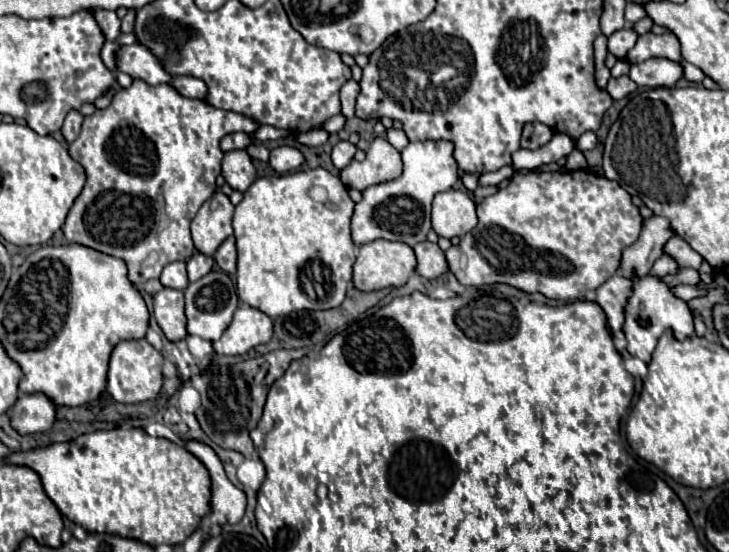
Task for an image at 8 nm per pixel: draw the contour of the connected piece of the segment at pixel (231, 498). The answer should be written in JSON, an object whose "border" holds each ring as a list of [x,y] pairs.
{"border":[[[181,440],[179,444],[183,444],[191,454],[195,454],[211,474],[211,512],[201,520],[201,528],[207,530],[211,524],[239,522],[243,518],[247,498],[243,490],[239,490],[227,480],[221,460],[213,452],[213,448],[203,444],[201,440]]]}

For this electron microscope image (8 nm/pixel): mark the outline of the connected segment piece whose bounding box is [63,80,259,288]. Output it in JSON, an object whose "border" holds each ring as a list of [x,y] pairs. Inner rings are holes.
{"border":[[[133,80],[129,88],[119,88],[109,108],[95,110],[93,116],[87,116],[83,120],[81,134],[69,144],[69,154],[73,160],[83,164],[87,182],[63,224],[65,238],[125,260],[129,280],[135,288],[141,288],[149,278],[159,278],[167,264],[175,260],[189,260],[193,256],[195,246],[189,224],[201,204],[209,200],[217,188],[215,180],[221,174],[223,160],[223,150],[219,148],[221,138],[231,132],[255,134],[257,128],[259,122],[253,122],[253,118],[219,110],[209,106],[205,100],[185,98],[177,94],[171,84],[149,86],[147,82]],[[163,190],[169,190],[169,204]]]}

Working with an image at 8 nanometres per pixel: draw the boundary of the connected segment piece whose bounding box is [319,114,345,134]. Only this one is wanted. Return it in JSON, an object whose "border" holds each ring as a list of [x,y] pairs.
{"border":[[[337,114],[337,116],[333,116],[333,118],[329,118],[329,122],[323,122],[323,124],[319,126],[319,130],[325,130],[325,132],[329,132],[329,134],[333,134],[333,132],[337,132],[337,130],[341,130],[341,128],[343,128],[343,124],[345,124],[345,118],[343,118],[341,114]]]}

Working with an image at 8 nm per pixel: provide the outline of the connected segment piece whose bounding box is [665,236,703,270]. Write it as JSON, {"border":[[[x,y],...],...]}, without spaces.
{"border":[[[673,238],[673,242],[669,242],[667,244],[667,250],[665,250],[667,254],[671,254],[681,266],[687,266],[687,268],[695,268],[695,270],[699,270],[701,268],[701,264],[703,264],[703,258],[685,242],[685,240],[681,240],[681,238]]]}

